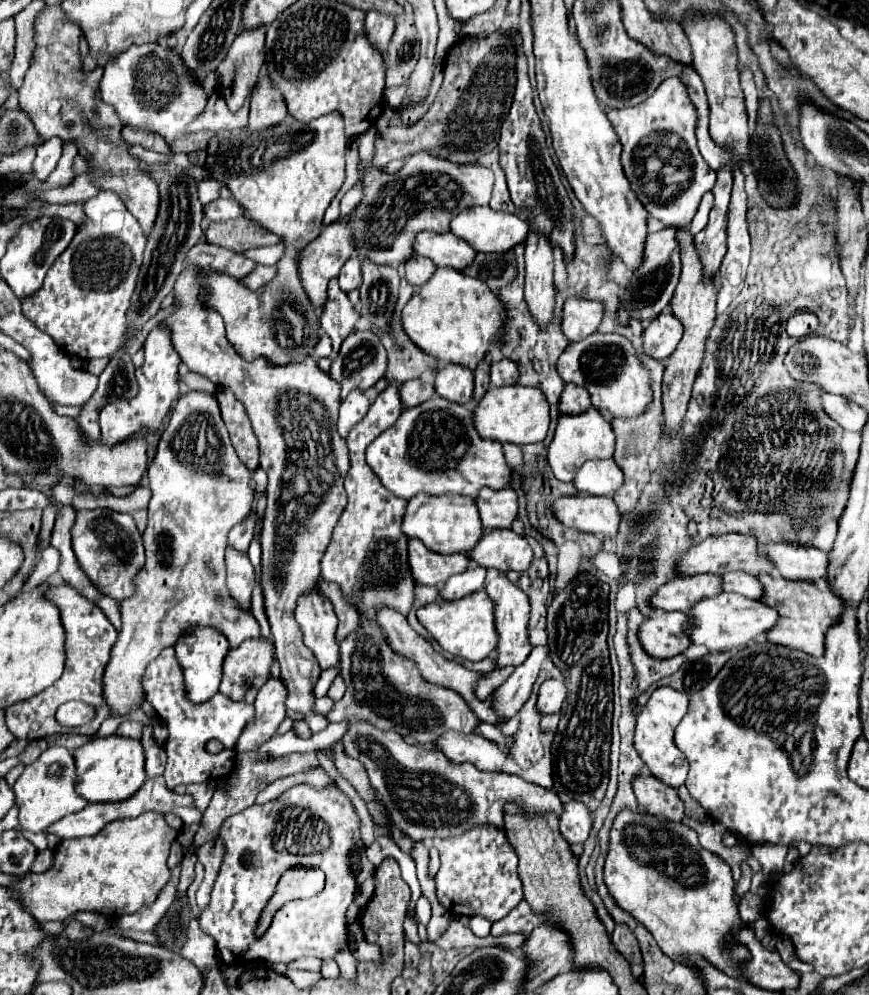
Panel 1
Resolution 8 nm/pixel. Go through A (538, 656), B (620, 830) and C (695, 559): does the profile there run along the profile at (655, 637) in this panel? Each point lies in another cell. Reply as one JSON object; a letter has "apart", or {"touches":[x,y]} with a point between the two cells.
{"A":"apart","B":"apart","C":"apart"}

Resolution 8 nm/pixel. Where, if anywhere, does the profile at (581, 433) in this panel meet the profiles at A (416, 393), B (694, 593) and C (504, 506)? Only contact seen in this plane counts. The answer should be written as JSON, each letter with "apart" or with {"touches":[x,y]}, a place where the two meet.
{"A":"apart","B":"apart","C":"apart"}

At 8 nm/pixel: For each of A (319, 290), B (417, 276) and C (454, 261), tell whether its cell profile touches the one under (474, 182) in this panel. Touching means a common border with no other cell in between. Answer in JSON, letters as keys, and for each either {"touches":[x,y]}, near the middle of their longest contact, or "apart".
{"A":{"touches":[351,233]},"B":{"touches":[408,260]},"C":{"touches":[426,230]}}

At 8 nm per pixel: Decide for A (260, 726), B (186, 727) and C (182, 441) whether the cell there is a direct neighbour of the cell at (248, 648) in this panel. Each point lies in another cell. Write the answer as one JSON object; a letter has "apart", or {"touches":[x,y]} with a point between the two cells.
{"A":{"touches":[260,688]},"B":{"touches":[235,700]},"C":{"touches":[245,640]}}

